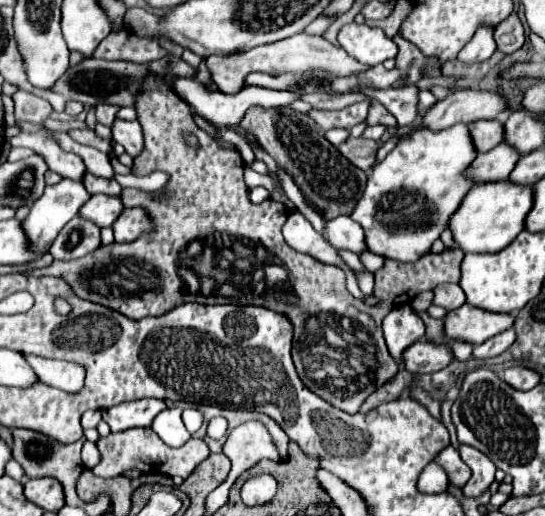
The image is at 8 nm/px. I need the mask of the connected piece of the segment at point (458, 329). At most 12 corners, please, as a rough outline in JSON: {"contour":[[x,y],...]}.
{"contour":[[473,304],[447,314],[445,336],[471,344],[511,328],[513,314]]}

